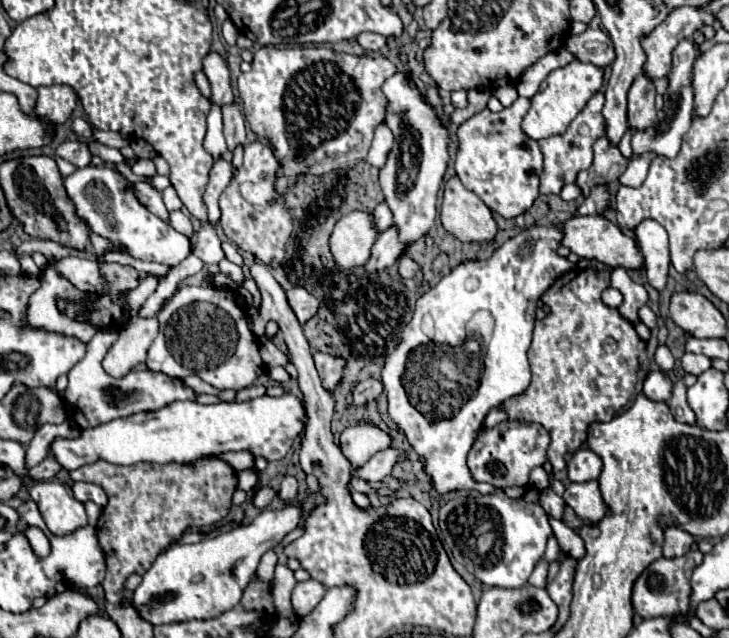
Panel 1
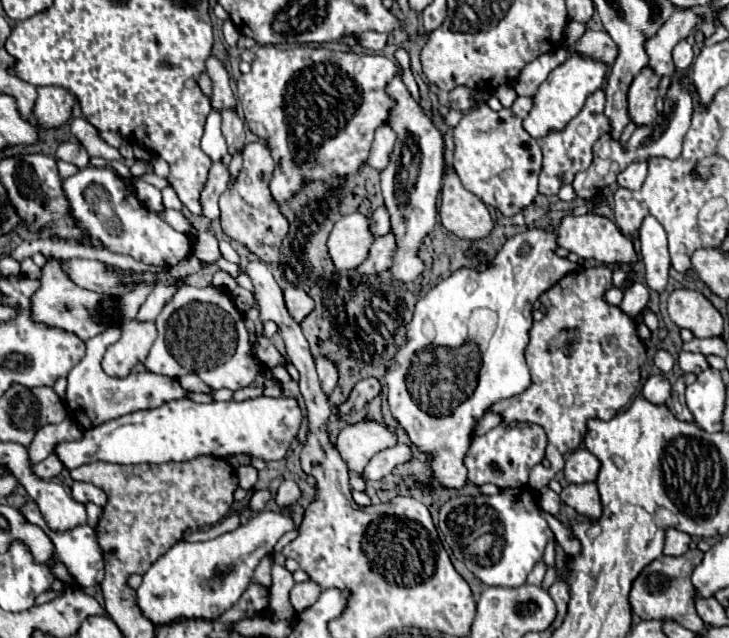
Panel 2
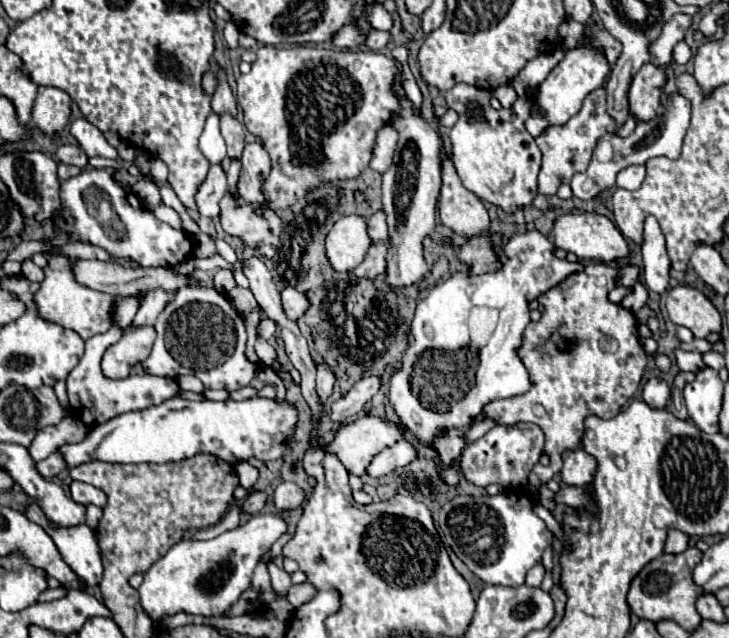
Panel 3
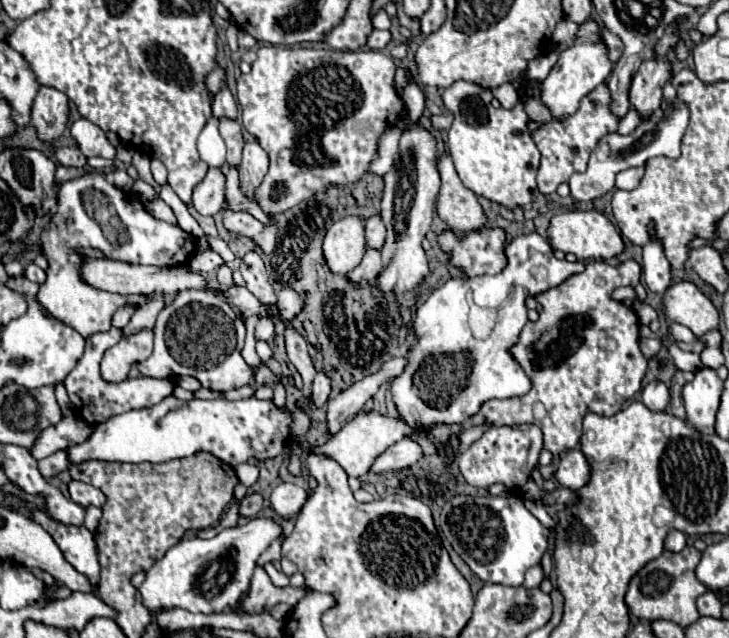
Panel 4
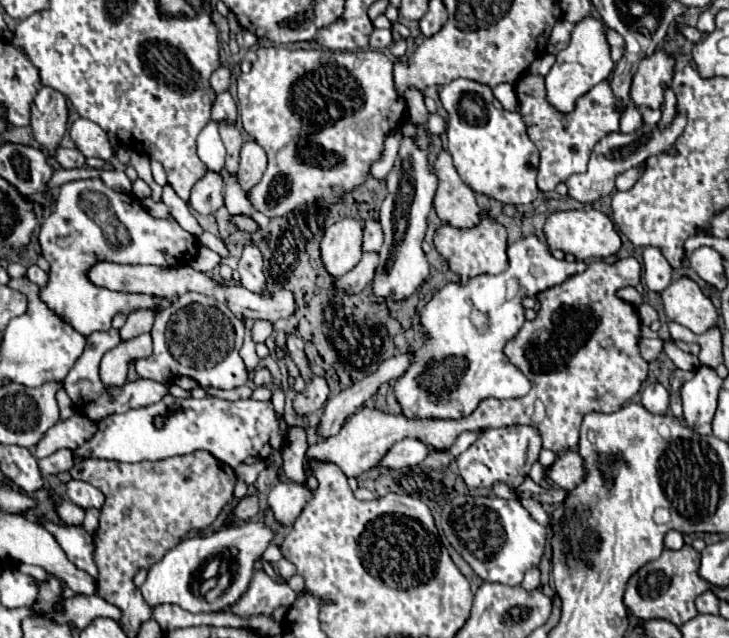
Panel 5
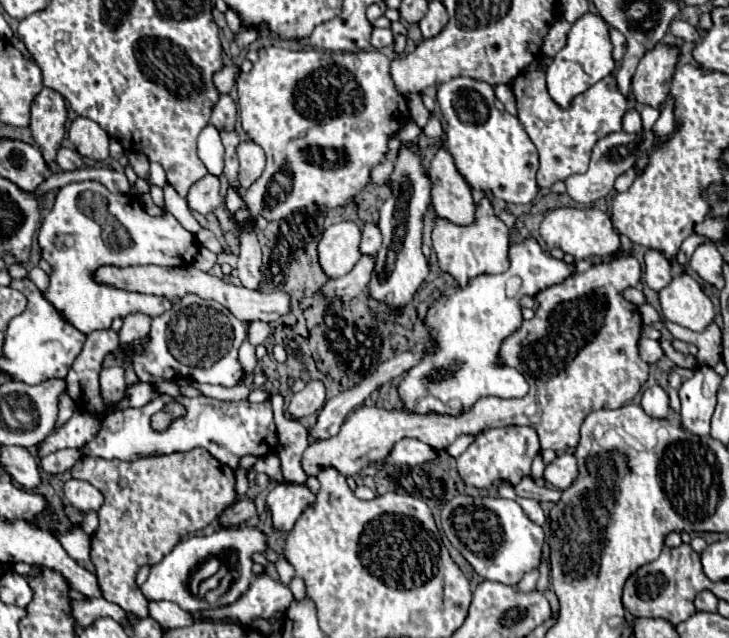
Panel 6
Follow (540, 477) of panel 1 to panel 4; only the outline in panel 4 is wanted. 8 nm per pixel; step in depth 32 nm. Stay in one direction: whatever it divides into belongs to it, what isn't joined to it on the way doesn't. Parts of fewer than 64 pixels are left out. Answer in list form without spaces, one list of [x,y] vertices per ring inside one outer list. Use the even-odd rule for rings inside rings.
[[[634,260],[610,266],[606,262],[590,262],[584,272],[572,274],[560,286],[554,286],[536,296],[542,306],[540,318],[536,322],[528,322],[520,334],[518,346],[514,346],[512,354],[518,358],[526,374],[532,374],[532,390],[518,398],[508,400],[490,400],[482,404],[482,410],[466,422],[462,428],[470,428],[476,424],[490,422],[492,426],[514,426],[514,424],[536,424],[544,434],[544,448],[552,452],[555,463],[548,466],[537,465],[544,480],[552,478],[560,462],[560,454],[566,450],[574,450],[580,446],[582,436],[582,420],[590,412],[598,412],[600,416],[614,416],[622,406],[640,390],[642,378],[646,374],[648,360],[640,350],[640,334],[638,334],[638,318],[636,312],[620,302],[610,298],[610,292],[618,286],[636,286],[640,282],[640,266]]]

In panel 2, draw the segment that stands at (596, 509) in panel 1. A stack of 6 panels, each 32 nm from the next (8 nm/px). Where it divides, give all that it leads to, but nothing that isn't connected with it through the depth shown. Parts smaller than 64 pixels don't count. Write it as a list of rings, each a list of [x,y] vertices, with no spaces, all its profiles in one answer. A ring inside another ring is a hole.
[[[586,482],[586,484],[568,484],[562,494],[562,502],[572,506],[580,516],[588,520],[598,520],[602,516],[602,504],[600,504],[600,494],[596,488],[596,482]]]

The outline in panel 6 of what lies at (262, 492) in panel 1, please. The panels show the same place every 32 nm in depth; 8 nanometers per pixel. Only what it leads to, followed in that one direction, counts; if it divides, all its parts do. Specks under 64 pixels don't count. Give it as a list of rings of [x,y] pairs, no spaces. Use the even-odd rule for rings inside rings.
[[[240,498],[234,506],[226,508],[220,516],[222,526],[236,526],[240,522],[246,522],[248,518],[256,516],[256,504],[252,498]]]

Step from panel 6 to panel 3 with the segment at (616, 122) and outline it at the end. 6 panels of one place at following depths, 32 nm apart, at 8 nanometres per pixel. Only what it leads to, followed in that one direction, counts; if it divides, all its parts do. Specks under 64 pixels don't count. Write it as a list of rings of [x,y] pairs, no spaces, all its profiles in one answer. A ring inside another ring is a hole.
[[[598,88],[586,96],[582,110],[576,116],[572,116],[564,126],[550,126],[546,134],[536,138],[536,144],[542,150],[538,192],[552,196],[558,192],[560,184],[568,184],[576,172],[586,170],[598,138],[608,132],[614,132],[614,120],[606,114],[606,90]]]

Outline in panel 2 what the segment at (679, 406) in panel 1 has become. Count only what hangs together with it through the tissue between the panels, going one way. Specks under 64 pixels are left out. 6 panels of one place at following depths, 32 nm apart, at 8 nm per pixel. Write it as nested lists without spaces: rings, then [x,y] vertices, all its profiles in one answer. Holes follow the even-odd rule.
[[[678,380],[678,382],[672,386],[672,398],[670,398],[670,402],[666,402],[666,404],[668,404],[670,412],[672,412],[678,420],[682,420],[682,422],[694,422],[694,416],[692,416],[692,412],[690,412],[688,406],[686,406],[684,388],[686,388],[684,382]]]

